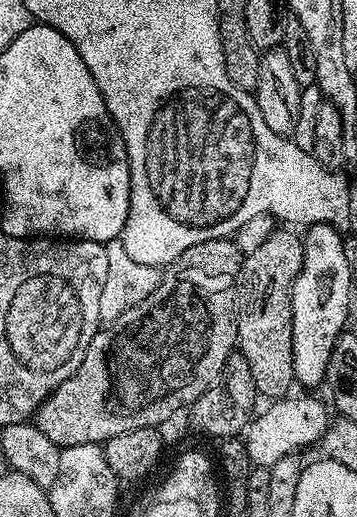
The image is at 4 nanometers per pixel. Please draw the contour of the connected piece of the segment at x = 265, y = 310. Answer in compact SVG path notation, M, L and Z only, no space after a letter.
M275 229L270 237L259 245L254 253L244 255L240 269L238 284L238 306L236 309L236 342L239 354L246 357L250 364L250 377L254 377L254 385L265 400L283 399L294 387L294 337L292 336L292 290L294 281L302 269L302 253L304 241L292 229Z

